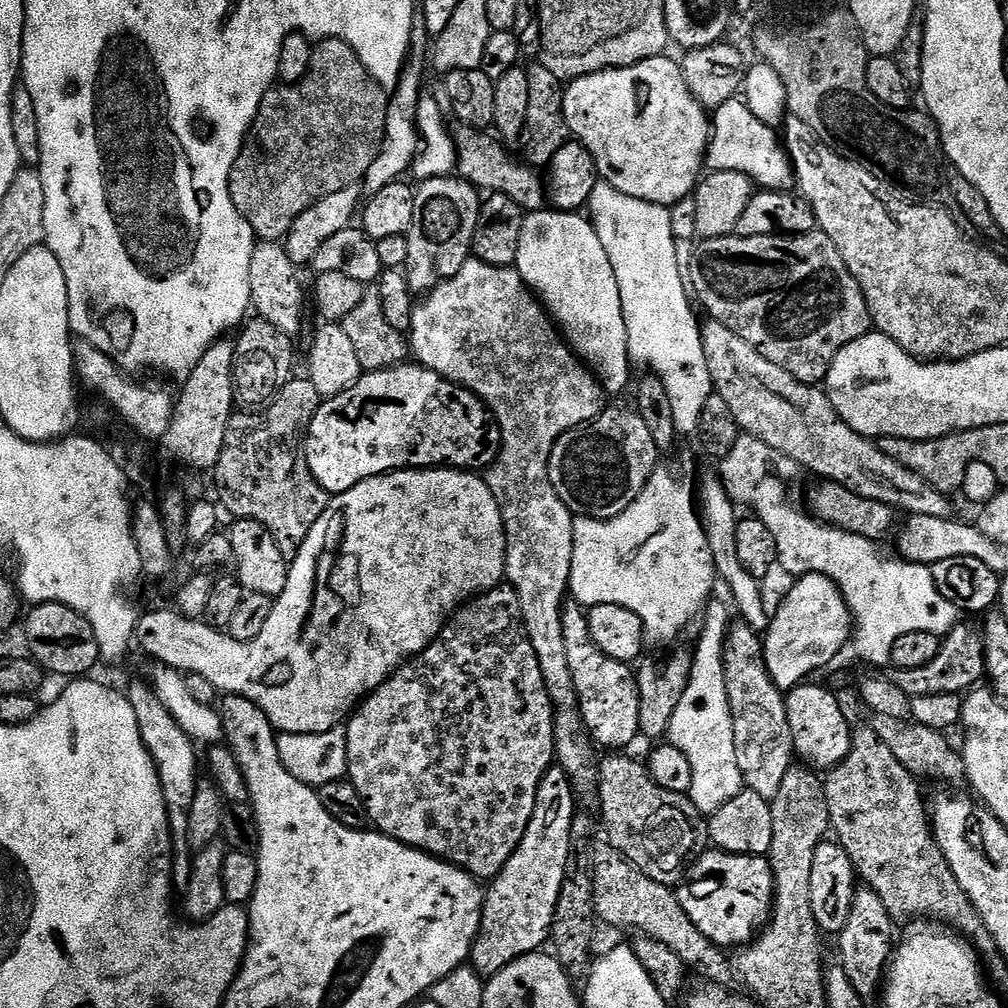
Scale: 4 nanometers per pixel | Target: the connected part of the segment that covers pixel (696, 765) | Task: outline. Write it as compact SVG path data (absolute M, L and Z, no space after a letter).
M708 620L700 645L694 651L692 676L688 679L686 694L674 710L674 718L666 733L667 743L678 746L694 769L694 782L688 795L701 814L711 814L726 806L730 798L745 791L742 770L738 770L738 758L734 754L734 722L730 714L730 702L726 694L724 677L724 638L730 624L724 620Z

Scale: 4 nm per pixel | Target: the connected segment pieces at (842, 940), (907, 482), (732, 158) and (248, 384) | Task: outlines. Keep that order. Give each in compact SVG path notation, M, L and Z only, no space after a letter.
M867 886L859 887L855 894L854 906L850 910L849 921L837 937L840 950L838 960L856 992L865 1000L870 1000L876 990L879 991L885 979L896 942L893 927L895 925L892 916L878 894Z
M717 320L703 321L700 338L714 392L722 396L738 428L747 435L766 442L777 456L791 460L793 465L801 464L821 481L838 483L862 498L885 503L897 513L953 518L949 493L939 492L926 478L918 478L914 470L906 470L902 462L887 456L879 443L846 426L823 387L804 384L794 374L786 374L782 366L762 358L750 342L742 342L738 334Z
M732 97L712 114L708 153L705 163L709 171L736 171L748 177L763 191L789 191L795 185L795 173L787 149L779 133L752 114L739 97Z
M252 318L247 321L239 329L238 335L235 337L234 343L236 346L236 353L232 359L232 390L237 401L240 400L241 405L244 406L264 406L271 401L272 397L276 395L283 384L287 380L293 379L294 372L292 372L292 344L294 344L293 337L282 334L282 330L278 330L278 326L270 326L270 322L261 320L259 318Z

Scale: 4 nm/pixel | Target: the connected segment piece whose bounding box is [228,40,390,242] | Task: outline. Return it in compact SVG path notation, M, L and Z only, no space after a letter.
M321 40L313 47L310 70L306 70L306 78L302 78L297 84L273 86L268 89L258 106L258 114L252 119L252 128L244 137L244 145L240 148L238 158L230 170L230 182L228 183L230 198L234 202L238 214L242 214L242 218L246 218L246 222L250 222L252 233L255 234L257 241L283 238L288 233L294 218L298 218L298 214L302 214L302 210L314 206L314 202L318 202L330 194L335 194L338 190L346 190L346 186L360 184L363 181L366 170L370 170L370 162L374 162L374 158L378 158L380 144L384 141L389 99L389 93L381 88L376 79L362 66L358 54L354 54L354 50L350 50L350 46L341 40Z

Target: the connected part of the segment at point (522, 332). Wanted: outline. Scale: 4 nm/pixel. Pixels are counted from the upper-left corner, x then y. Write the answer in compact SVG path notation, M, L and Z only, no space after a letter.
M470 258L449 280L423 297L412 309L410 329L410 352L424 367L434 370L447 380L470 389L483 400L488 411L500 427L500 452L496 461L487 469L486 479L490 494L498 502L504 519L504 533L508 549L504 570L507 583L515 592L524 628L538 654L538 666L546 682L546 690L552 699L556 722L556 755L559 767L572 779L577 789L588 788L598 780L598 755L585 727L584 719L577 711L574 678L570 678L570 666L566 663L566 642L562 642L562 610L569 595L568 579L574 554L574 519L572 511L554 494L550 486L548 463L554 450L554 442L571 428L587 426L604 411L606 393L600 381L582 363L579 356L568 347L543 304L530 291L515 267L498 268L486 262Z

